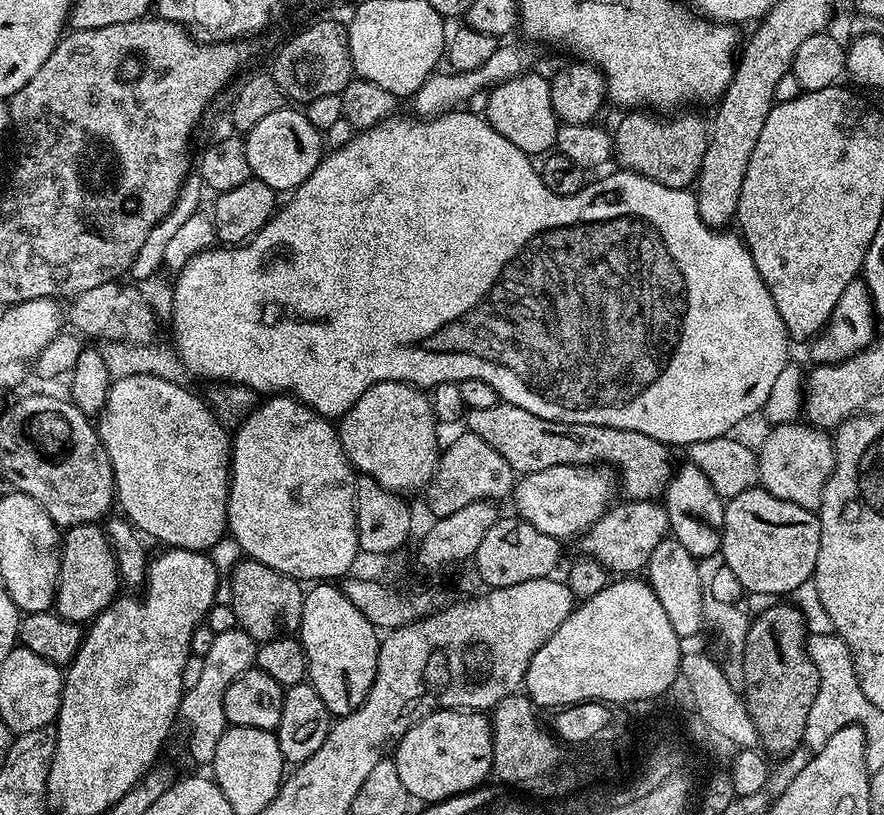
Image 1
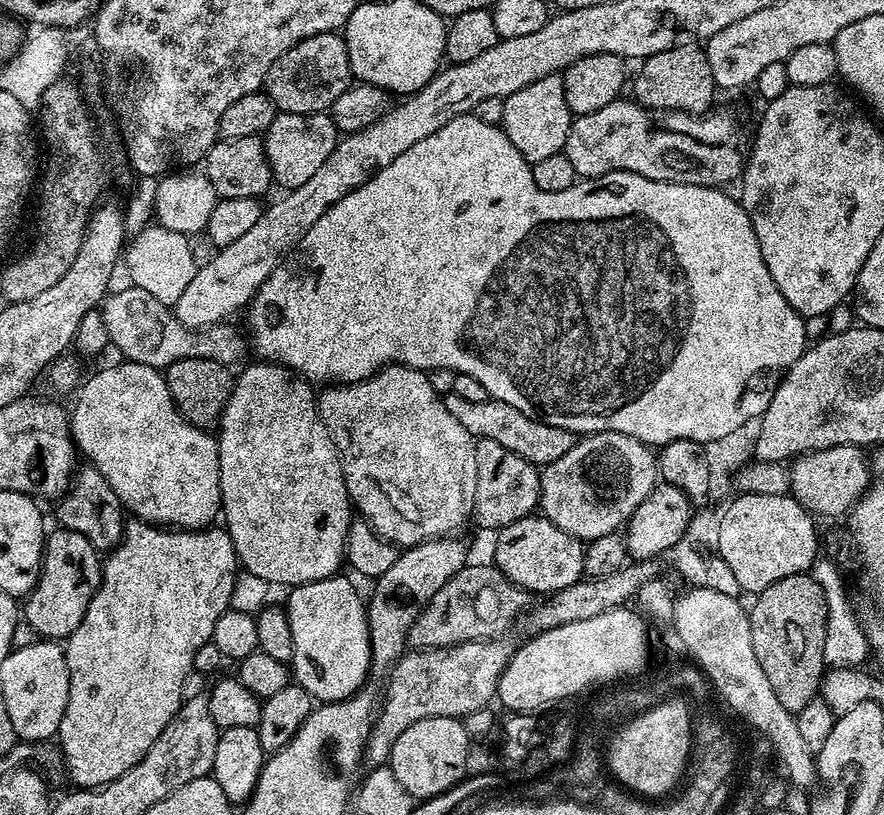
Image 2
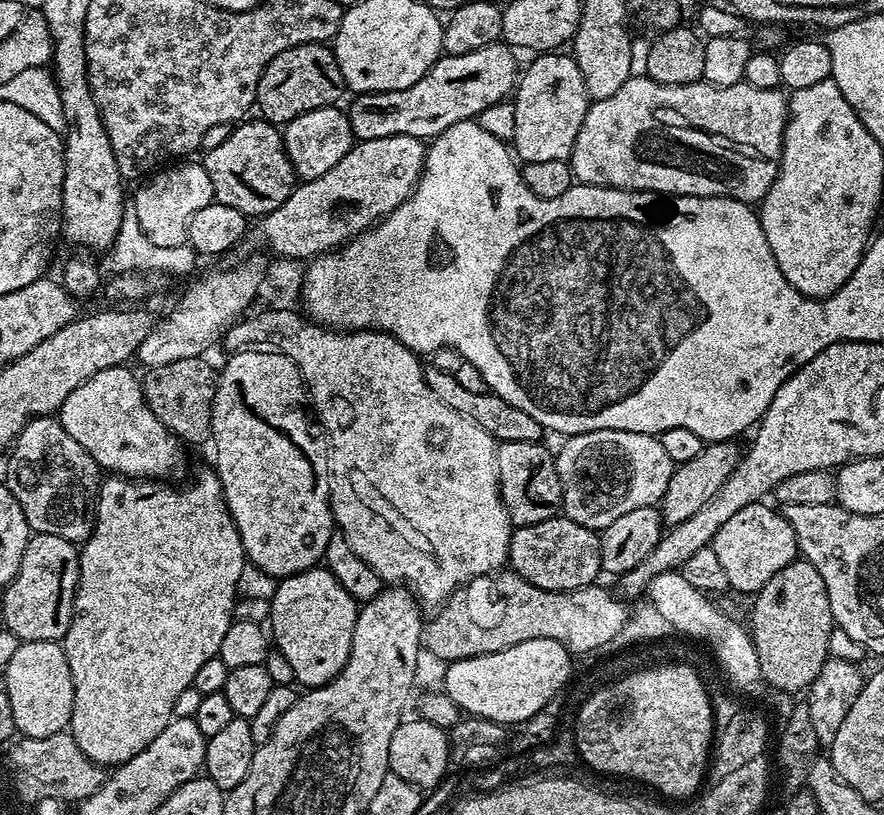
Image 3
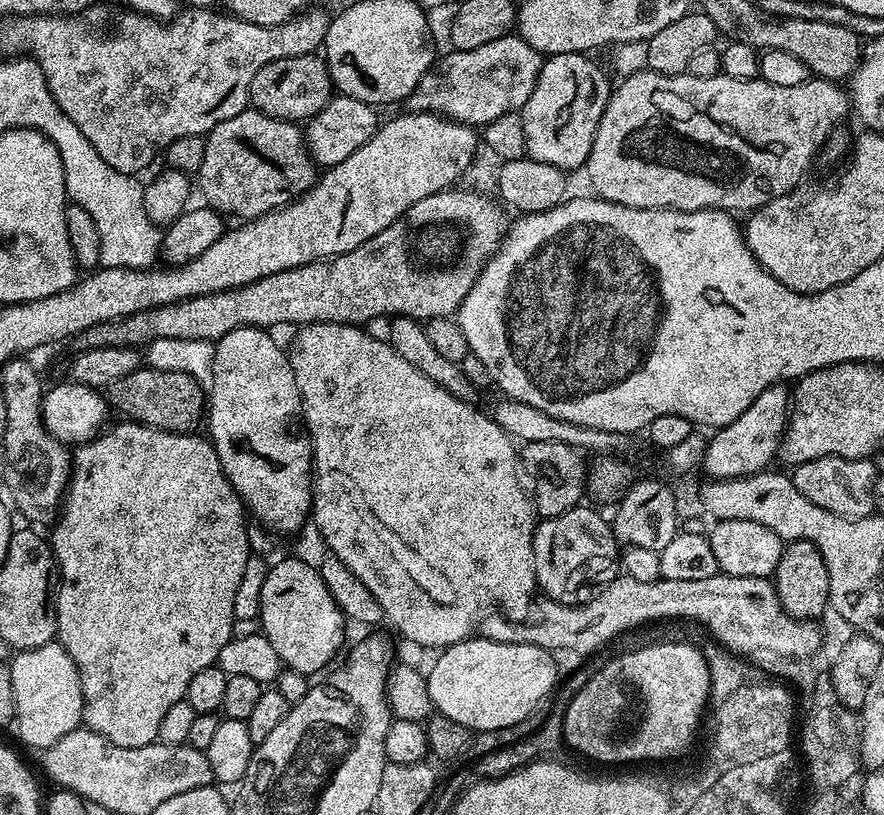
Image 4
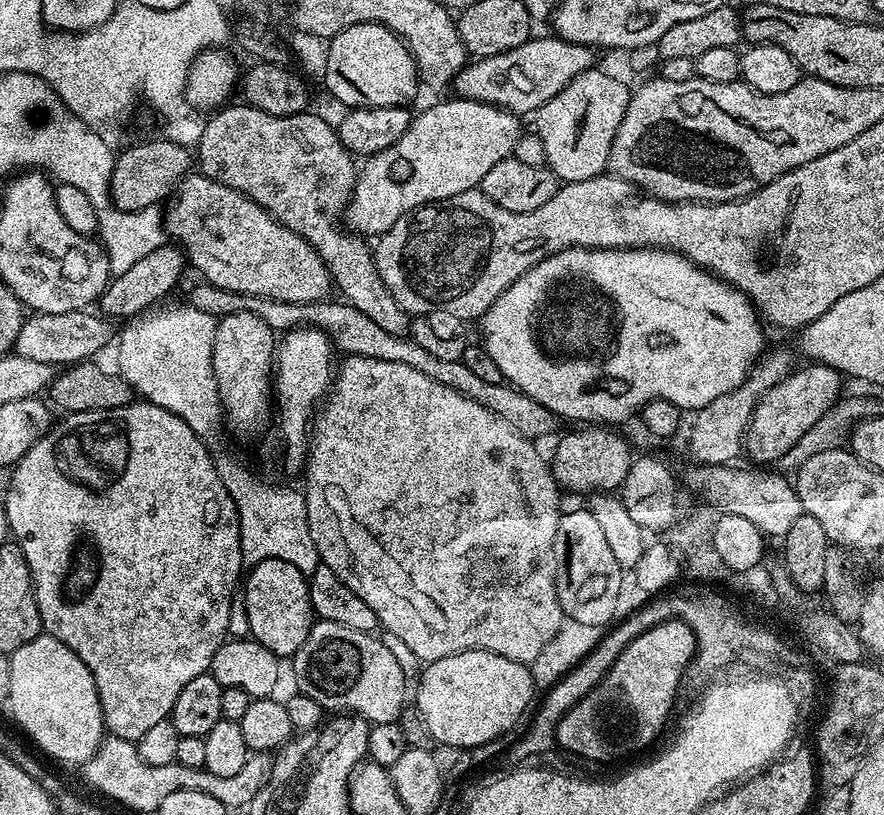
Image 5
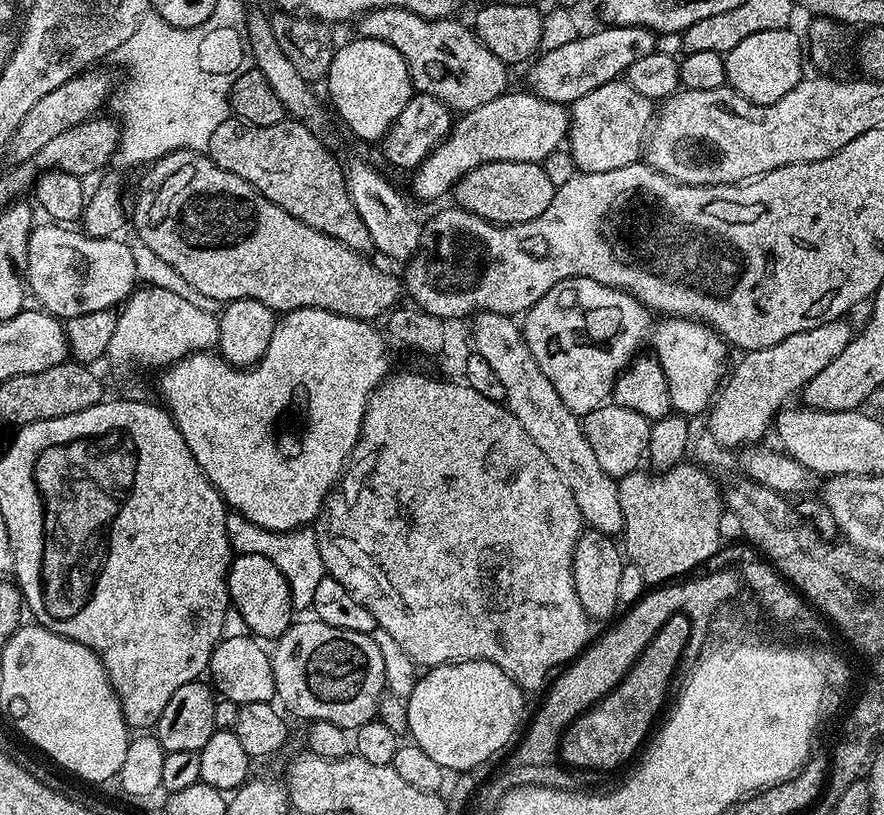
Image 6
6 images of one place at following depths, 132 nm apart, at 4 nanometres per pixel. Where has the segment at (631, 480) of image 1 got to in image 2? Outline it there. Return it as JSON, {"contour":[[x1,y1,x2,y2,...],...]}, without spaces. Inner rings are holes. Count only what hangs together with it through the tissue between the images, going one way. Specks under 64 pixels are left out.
{"contour":[[449,392,444,396,444,405,454,418,458,418,458,422,462,422,462,426,466,426,473,438,498,442,498,446,506,446,510,454,518,454,518,458,526,458,526,462,537,466,558,462,558,458,573,448,578,439,577,433,562,430,562,426,550,426,537,416,522,414,522,410,514,410,514,406,501,400,490,398,486,402,470,402]]}

